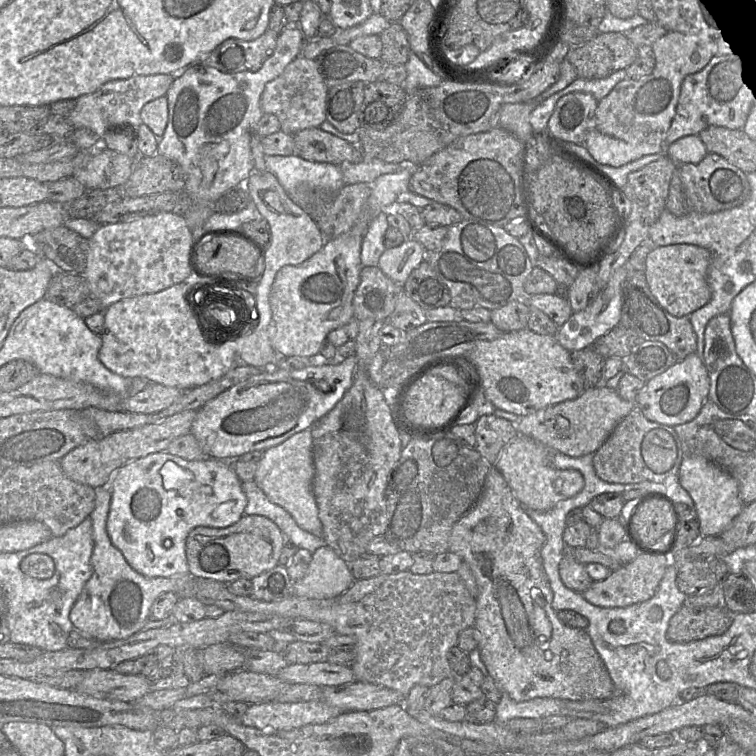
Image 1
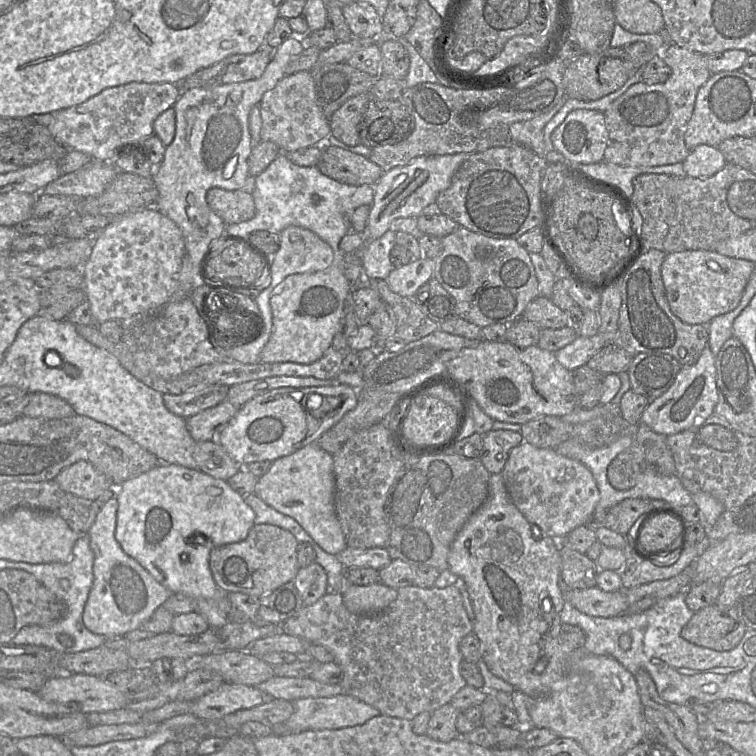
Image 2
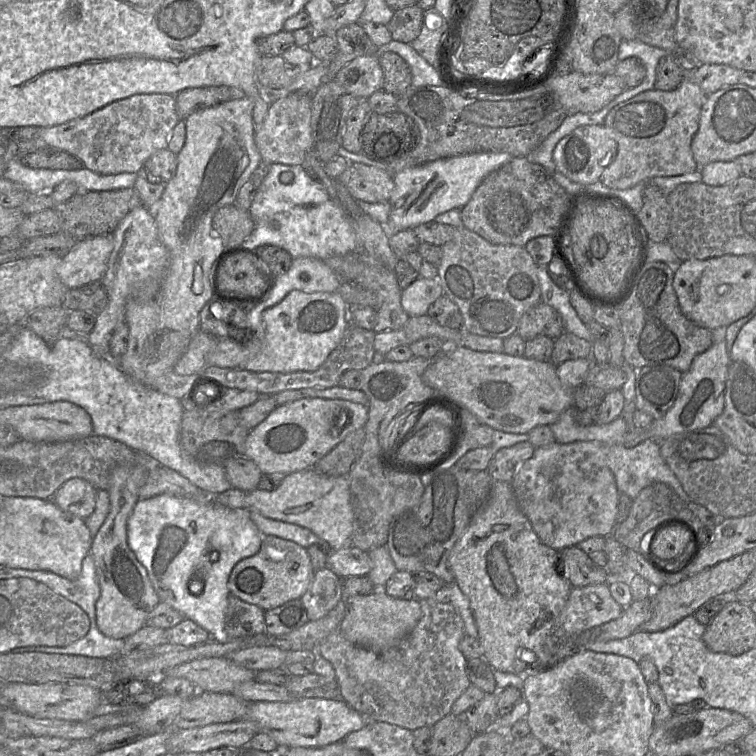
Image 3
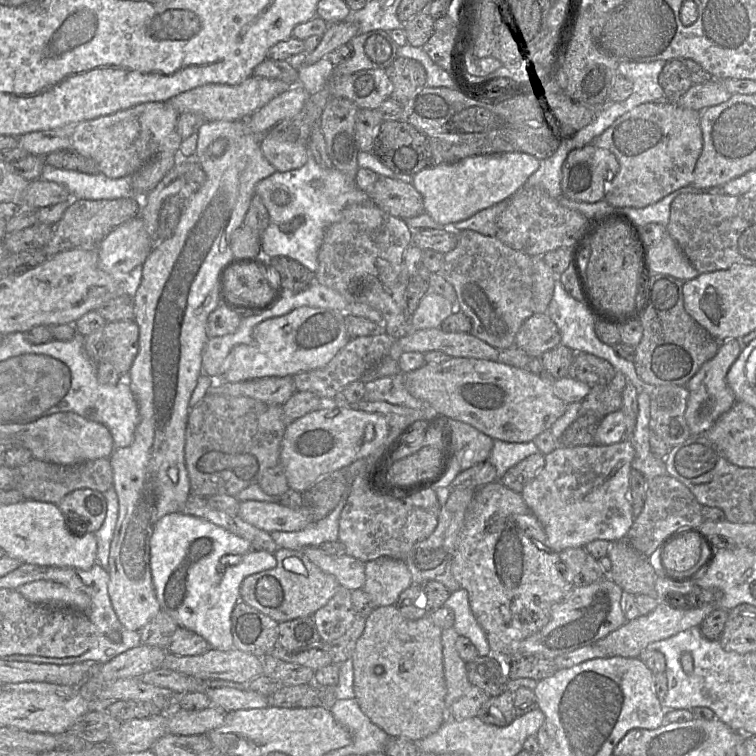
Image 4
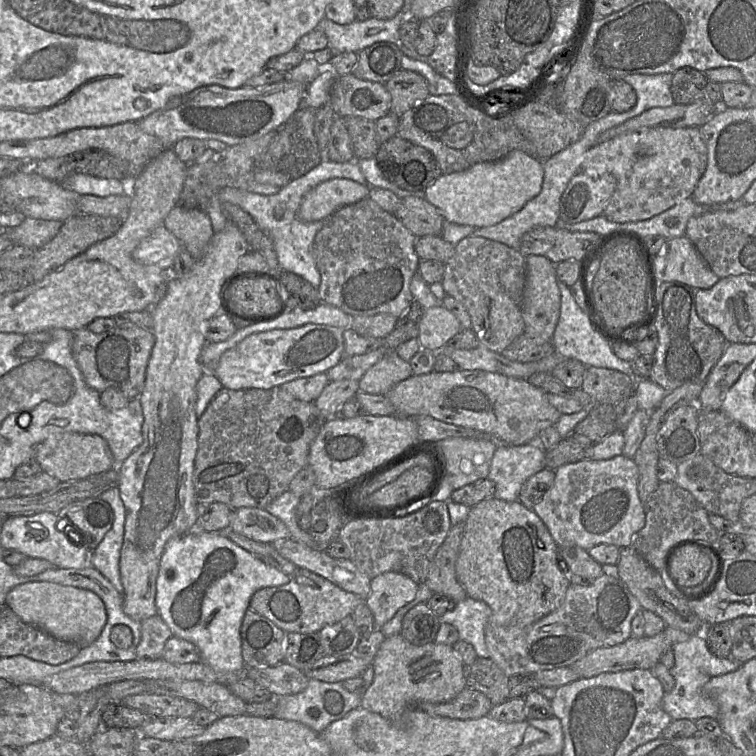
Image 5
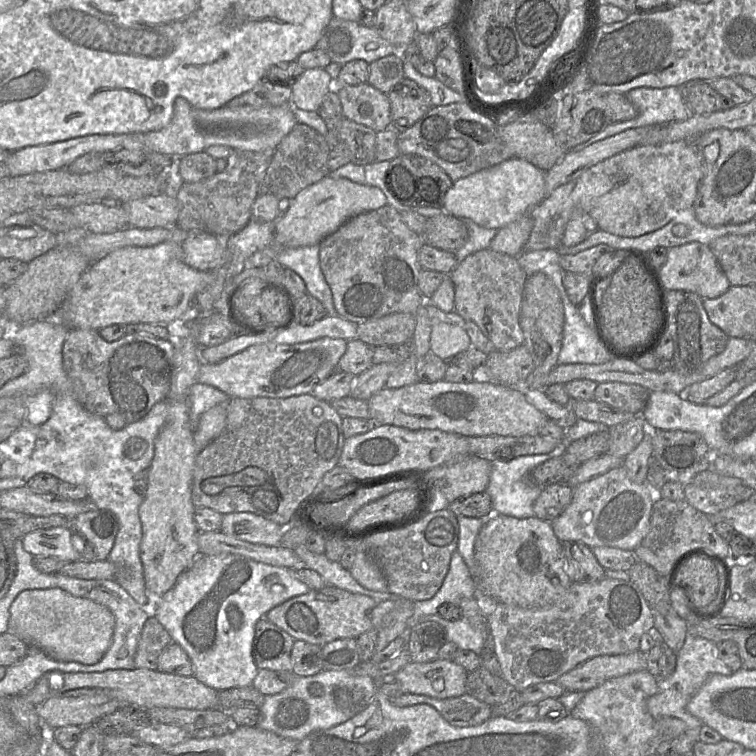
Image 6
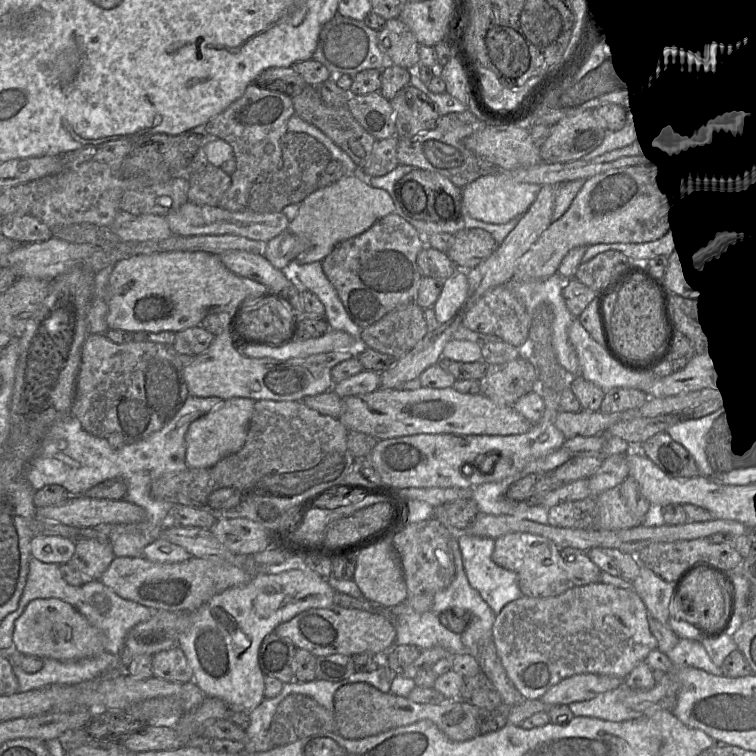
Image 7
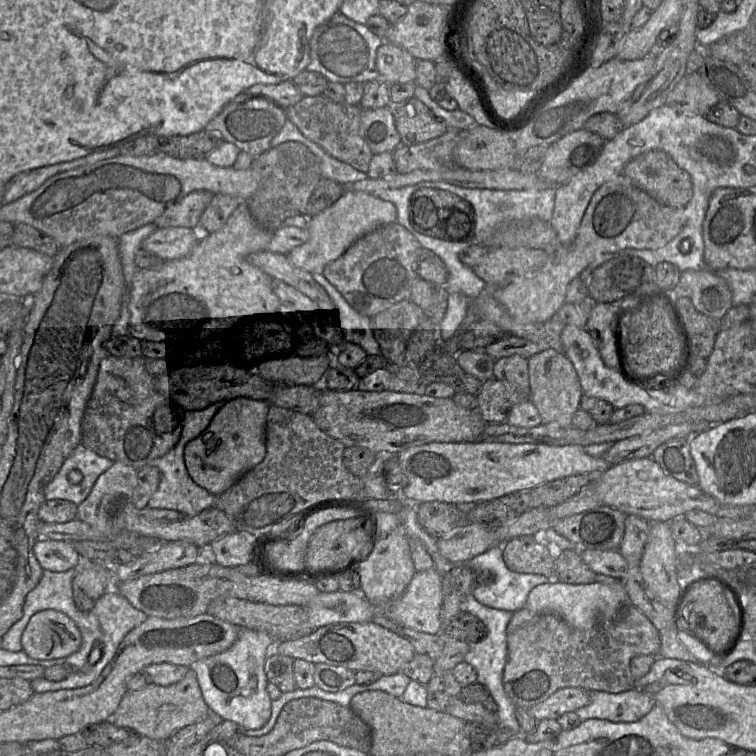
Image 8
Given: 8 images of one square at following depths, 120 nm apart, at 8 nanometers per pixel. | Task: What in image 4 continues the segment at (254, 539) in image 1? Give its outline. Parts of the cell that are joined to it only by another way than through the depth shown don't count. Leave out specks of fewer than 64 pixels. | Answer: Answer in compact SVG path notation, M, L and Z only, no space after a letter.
M278 547L274 553L276 567L247 576L240 587L241 601L268 615L278 623L312 617L335 595L340 584L321 570L302 550Z

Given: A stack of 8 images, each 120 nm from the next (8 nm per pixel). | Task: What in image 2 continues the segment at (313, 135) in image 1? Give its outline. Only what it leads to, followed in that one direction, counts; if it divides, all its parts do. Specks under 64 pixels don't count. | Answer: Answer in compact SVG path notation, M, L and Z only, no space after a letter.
M325 143L317 168L338 182L355 186L374 186L384 173L369 158Z

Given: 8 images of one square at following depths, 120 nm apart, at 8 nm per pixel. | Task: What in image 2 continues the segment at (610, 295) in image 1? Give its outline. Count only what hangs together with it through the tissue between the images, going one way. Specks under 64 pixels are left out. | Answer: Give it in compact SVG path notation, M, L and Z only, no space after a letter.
M598 332L591 337L579 335L572 343L555 352L556 358L566 369L587 364L593 355L606 345L606 337Z

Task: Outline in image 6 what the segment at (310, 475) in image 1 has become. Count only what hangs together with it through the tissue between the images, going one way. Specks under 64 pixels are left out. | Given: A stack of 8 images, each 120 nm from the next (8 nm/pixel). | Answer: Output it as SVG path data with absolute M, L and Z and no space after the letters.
M250 512L223 515L221 532L253 544L280 545L283 527Z

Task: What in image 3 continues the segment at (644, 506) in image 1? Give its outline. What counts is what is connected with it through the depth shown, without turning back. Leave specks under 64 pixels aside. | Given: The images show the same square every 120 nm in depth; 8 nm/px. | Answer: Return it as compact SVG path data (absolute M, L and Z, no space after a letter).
M671 526L653 534L650 549L667 566L669 561L683 555L688 547L690 554L693 546L693 538L686 529Z

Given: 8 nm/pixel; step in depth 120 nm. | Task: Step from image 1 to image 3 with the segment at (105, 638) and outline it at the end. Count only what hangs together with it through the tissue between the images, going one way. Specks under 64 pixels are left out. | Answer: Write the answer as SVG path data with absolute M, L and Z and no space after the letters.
M136 451L134 462L126 465L117 466L110 478L110 511L99 529L98 533L92 539L90 554L96 566L96 573L100 585L100 598L96 603L96 623L99 630L108 637L127 638L140 628L142 628L149 614L159 603L159 597L155 591L148 572L139 562L135 553L128 544L127 523L140 497L140 489L145 485L150 473L159 467L160 462L143 451Z

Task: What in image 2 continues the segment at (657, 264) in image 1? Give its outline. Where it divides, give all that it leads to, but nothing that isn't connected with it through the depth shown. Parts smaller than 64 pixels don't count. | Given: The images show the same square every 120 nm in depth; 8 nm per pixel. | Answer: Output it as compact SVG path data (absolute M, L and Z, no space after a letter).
M707 250L666 253L661 275L671 311L687 324L708 324L740 303L755 264Z

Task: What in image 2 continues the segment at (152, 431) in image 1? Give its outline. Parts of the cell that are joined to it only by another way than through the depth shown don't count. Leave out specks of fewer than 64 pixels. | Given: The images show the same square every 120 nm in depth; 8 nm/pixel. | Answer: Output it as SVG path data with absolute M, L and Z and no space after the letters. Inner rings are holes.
M229 401L208 408L186 419L187 429L196 442L213 441L218 437L240 408ZM83 460L64 468L54 480L62 490L88 500L96 500L106 490L114 489L105 474Z

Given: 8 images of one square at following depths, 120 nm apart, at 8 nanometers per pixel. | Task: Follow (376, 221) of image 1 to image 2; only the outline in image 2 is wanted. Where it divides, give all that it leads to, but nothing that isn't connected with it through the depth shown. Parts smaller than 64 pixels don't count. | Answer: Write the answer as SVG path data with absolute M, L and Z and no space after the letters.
M389 229L379 238L370 241L361 250L363 271L367 279L386 280L394 268L390 252L395 244L395 233Z

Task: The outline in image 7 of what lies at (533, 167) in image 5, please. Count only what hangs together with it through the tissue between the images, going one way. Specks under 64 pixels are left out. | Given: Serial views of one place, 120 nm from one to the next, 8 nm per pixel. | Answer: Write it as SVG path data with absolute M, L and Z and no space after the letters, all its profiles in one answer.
M503 171L483 175L461 188L462 203L470 216L492 224L503 224L519 218L535 200L541 186L530 183L519 183L512 180Z

